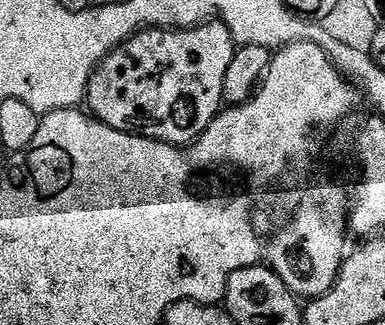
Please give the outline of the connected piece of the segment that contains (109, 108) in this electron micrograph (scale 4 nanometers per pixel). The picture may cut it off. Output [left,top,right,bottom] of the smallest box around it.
[86,18,237,146]

